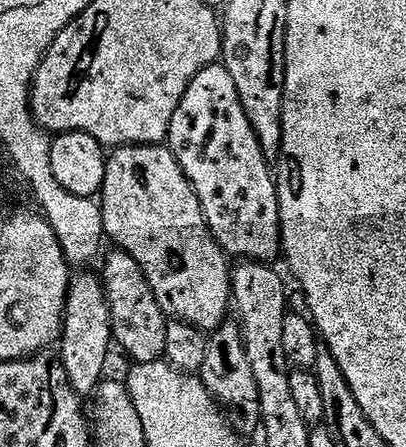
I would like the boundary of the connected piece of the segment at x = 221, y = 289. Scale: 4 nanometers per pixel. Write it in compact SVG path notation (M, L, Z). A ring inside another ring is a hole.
M143 143L115 148L107 156L107 161L104 189L98 199L104 211L105 236L111 242L113 239L119 250L130 253L130 257L142 265L142 273L146 273L146 281L150 281L158 305L169 320L189 323L205 333L215 331L229 318L233 302L232 271L228 267L230 259L208 228L202 205L174 153L164 145Z

